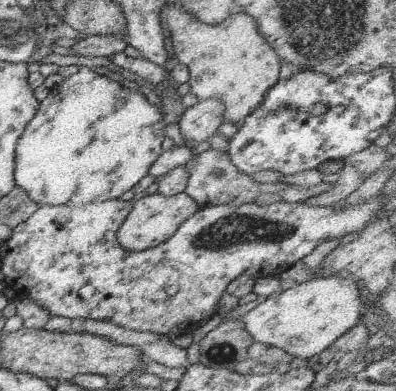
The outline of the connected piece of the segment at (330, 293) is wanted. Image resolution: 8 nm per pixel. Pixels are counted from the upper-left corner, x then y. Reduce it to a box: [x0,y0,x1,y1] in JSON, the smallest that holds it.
[240,276,365,359]

